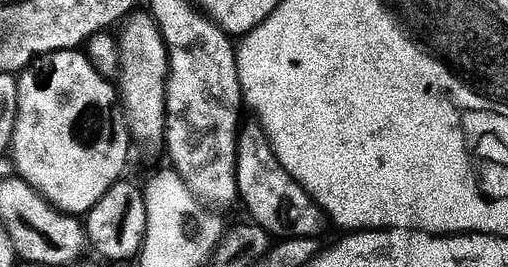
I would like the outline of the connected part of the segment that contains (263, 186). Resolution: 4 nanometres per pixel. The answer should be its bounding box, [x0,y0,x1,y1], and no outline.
[238,124,328,239]

